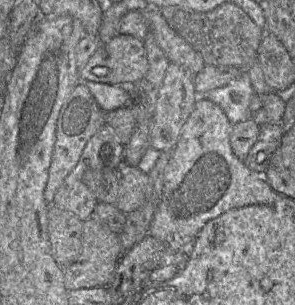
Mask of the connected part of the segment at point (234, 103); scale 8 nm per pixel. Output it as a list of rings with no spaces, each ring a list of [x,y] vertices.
[[[244,69],[236,79],[230,81],[228,84],[214,88],[208,91],[205,95],[199,97],[205,97],[218,104],[225,112],[230,123],[234,125],[238,122],[246,121],[249,118],[252,118],[250,103],[254,94],[255,91],[250,82],[248,70]]]

